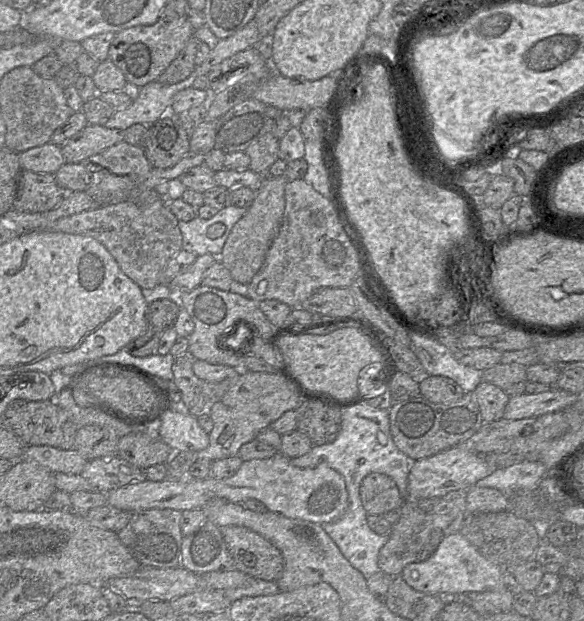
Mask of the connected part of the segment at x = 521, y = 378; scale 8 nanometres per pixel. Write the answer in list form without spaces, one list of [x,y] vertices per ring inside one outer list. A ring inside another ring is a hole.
[[[499,363],[483,371],[482,381],[499,387],[509,396],[520,395],[525,393],[528,382],[526,369],[526,366],[518,363]]]

